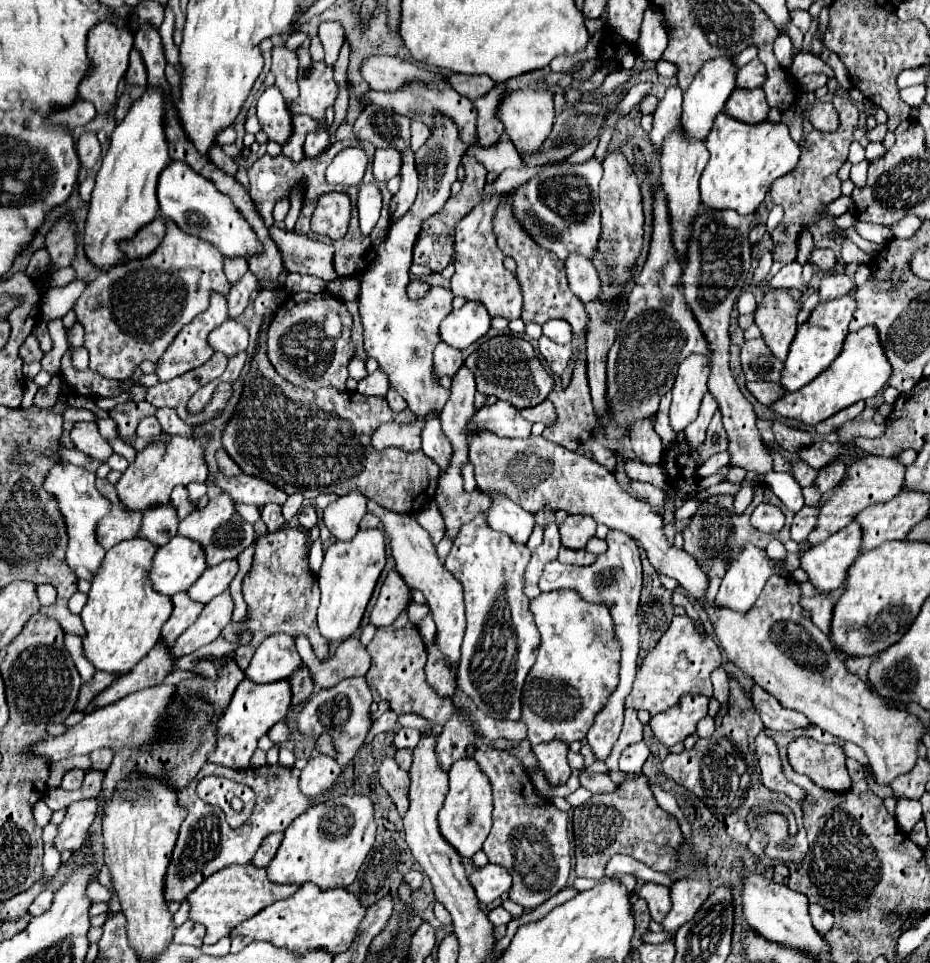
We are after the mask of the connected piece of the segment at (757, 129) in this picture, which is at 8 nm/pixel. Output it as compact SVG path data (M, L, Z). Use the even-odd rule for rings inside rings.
M721 112L721 114L717 114L715 124L713 124L705 144L707 144L711 158L701 174L701 204L709 210L735 210L741 216L757 212L759 204L763 202L765 194L769 192L769 186L777 178L795 170L795 166L799 162L799 144L795 144L791 140L787 126L785 124L771 124L769 120L751 126L745 122L737 122L735 118L729 118L727 114Z

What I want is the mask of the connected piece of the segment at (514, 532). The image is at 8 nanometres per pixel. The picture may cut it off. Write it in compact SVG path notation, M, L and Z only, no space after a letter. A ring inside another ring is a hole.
M485 492L485 494L491 498L491 506L483 512L487 518L487 526L509 534L517 544L525 544L527 538L531 536L535 516L523 510L519 504L509 502L505 494L495 494L495 492Z

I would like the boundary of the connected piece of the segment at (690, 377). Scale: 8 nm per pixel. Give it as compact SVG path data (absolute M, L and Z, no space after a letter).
M691 354L679 366L679 374L673 386L673 402L669 410L671 428L675 432L683 432L687 424L691 424L697 418L701 398L707 392L707 374L709 364L707 356L703 354Z

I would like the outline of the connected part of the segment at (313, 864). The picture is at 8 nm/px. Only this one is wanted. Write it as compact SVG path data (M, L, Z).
M355 792L337 796L325 804L315 804L285 830L285 838L267 866L267 878L273 884L313 882L323 890L347 888L375 842L375 820L371 798Z

